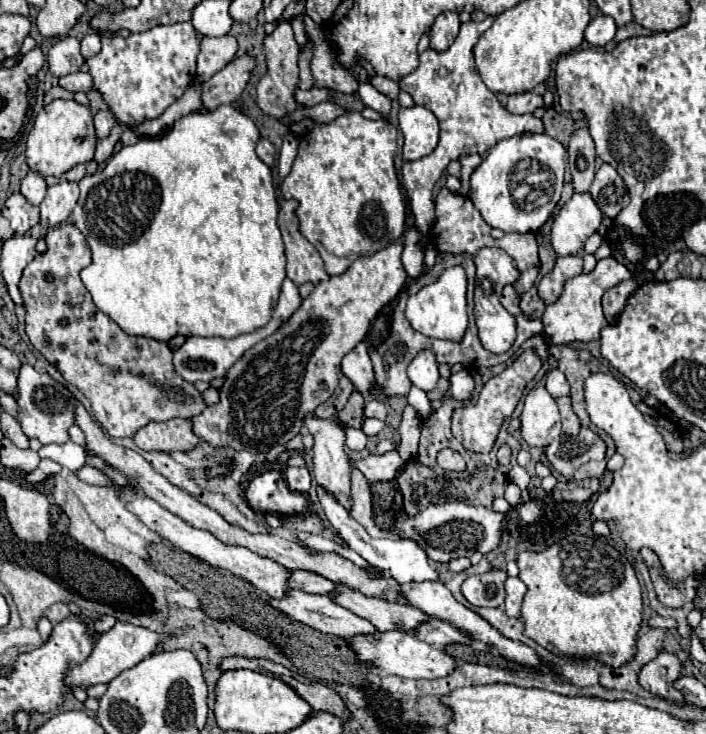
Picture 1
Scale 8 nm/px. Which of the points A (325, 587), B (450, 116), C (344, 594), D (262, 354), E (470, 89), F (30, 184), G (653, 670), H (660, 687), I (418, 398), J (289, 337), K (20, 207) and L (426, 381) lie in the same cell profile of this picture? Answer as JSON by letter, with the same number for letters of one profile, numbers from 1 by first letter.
{"A":1,"B":2,"C":3,"D":4,"E":2,"F":5,"G":6,"H":6,"I":7,"J":4,"K":8,"L":9}

